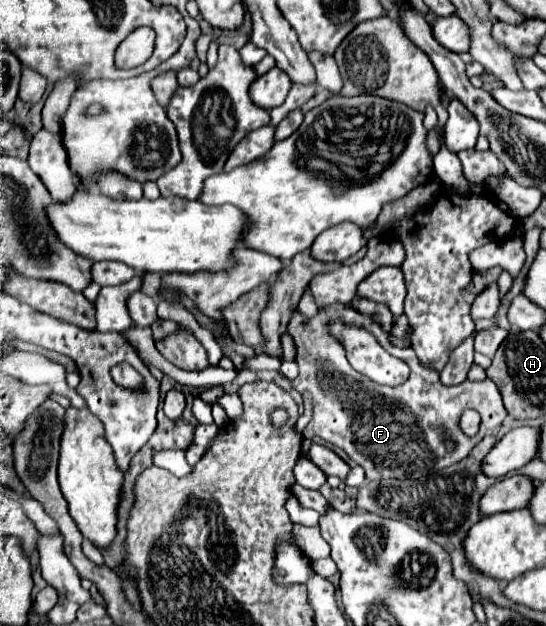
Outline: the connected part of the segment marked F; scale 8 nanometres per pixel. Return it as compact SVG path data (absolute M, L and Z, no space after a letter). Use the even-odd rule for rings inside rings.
M333 303L333 305L327 305L323 309L317 311L315 317L311 319L305 319L303 313L299 309L293 309L293 315L291 315L291 321L287 325L287 333L293 337L293 343L295 343L295 363L299 365L299 375L297 379L291 381L291 387L297 391L297 393L309 393L311 395L311 401L313 401L313 419L311 423L305 427L303 435L305 437L321 437L323 441L327 443L333 443L337 447L341 447L355 463L359 463L363 469L365 469L365 475L367 479L375 481L379 477L383 479L389 479L389 477L395 477L395 479L419 479L427 473L433 473L433 471L439 471L443 467L449 467L461 459L465 459L469 455L469 451L489 433L489 431L495 431L505 419L507 419L507 409L503 409L503 401L501 401L501 393L497 389L497 385L489 379L483 379L483 381L463 381L461 385L455 385L455 387L443 387L441 381L439 381L439 375L427 367L423 367L415 355L413 349L399 349L395 345L391 345L389 341L389 333L383 331L377 315L367 315L367 313L361 313L357 309L353 309L349 303L343 305L343 303ZM333 317L341 317L345 323L351 323L351 325L359 325L359 327L365 327L369 329L377 341L383 345L385 351L389 351L391 355L403 359L409 367L411 367L411 375L405 383L397 385L397 387L387 387L387 385L373 385L373 381L361 377L361 373L357 373L347 357L345 357L345 349L343 345L333 339L327 331L327 321L333 319ZM343 381L361 381L361 385L343 385ZM465 409L473 409L481 415L481 427L479 427L479 433L469 437L461 431L459 427L459 419L463 415ZM443 429L457 441L457 447L453 451L447 451L443 447Z

